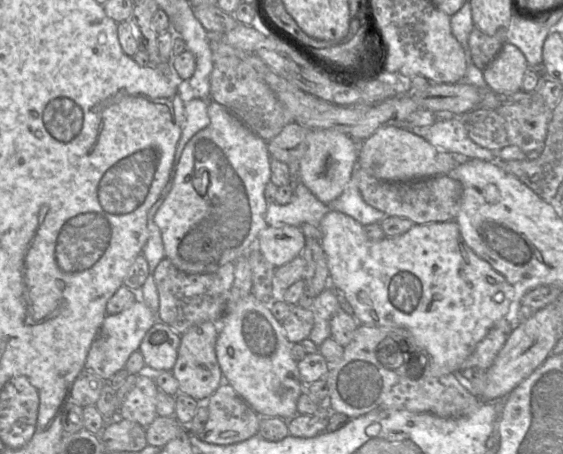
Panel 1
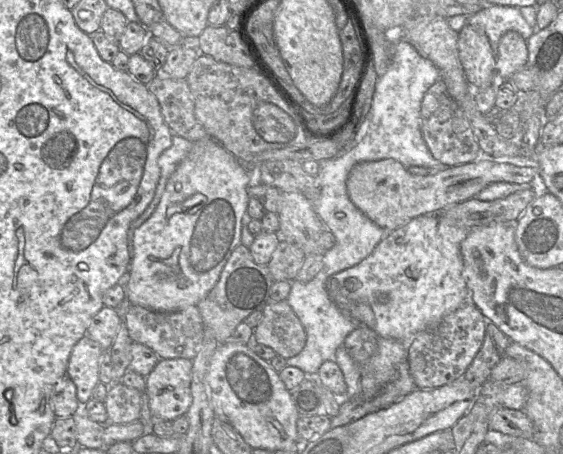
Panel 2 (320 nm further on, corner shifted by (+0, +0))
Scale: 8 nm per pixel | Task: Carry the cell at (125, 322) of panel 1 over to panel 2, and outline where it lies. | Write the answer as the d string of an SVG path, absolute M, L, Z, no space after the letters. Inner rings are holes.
M88 335L73 347L67 366L67 375L76 386L77 399L84 405L91 399L94 387L99 383L99 359L104 350Z

